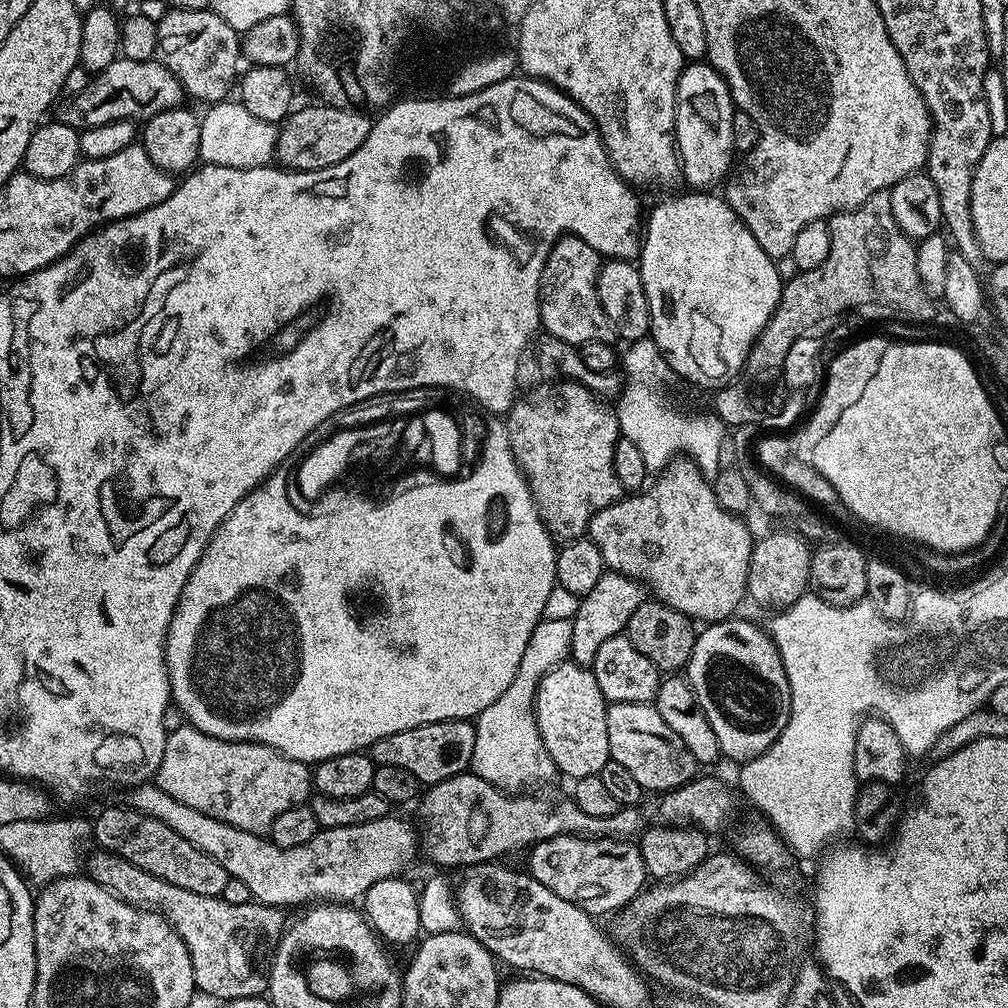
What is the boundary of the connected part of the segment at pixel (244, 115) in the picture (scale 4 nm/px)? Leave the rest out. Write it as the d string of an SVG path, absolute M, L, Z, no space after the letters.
M229 98L211 105L200 116L200 160L214 166L262 168L273 163L276 155L277 125L254 118L246 106Z

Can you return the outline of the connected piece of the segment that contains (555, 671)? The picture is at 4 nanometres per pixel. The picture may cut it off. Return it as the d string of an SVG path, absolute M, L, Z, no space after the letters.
M571 662L556 664L542 678L536 688L536 721L542 742L561 777L572 776L573 781L578 781L587 776L599 776L602 766L606 766L610 759L610 734L606 730L608 705L602 690L598 690L598 678L594 678L591 667Z

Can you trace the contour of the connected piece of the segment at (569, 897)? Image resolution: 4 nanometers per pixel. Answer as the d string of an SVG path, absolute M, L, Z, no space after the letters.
M555 836L549 840L541 840L539 844L531 845L529 852L532 853L528 856L526 868L534 879L542 882L542 886L554 890L554 894L558 894L558 898L566 898L566 902L574 902L582 910L593 914L619 912L635 896L639 896L644 891L646 881L649 879L649 874L644 869L639 847L628 838Z

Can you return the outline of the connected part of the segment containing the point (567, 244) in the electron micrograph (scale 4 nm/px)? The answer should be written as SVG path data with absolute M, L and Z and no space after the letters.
M562 236L555 244L540 279L540 323L547 335L577 346L586 342L612 344L617 339L616 327L602 310L596 289L601 263L600 253L576 236Z

